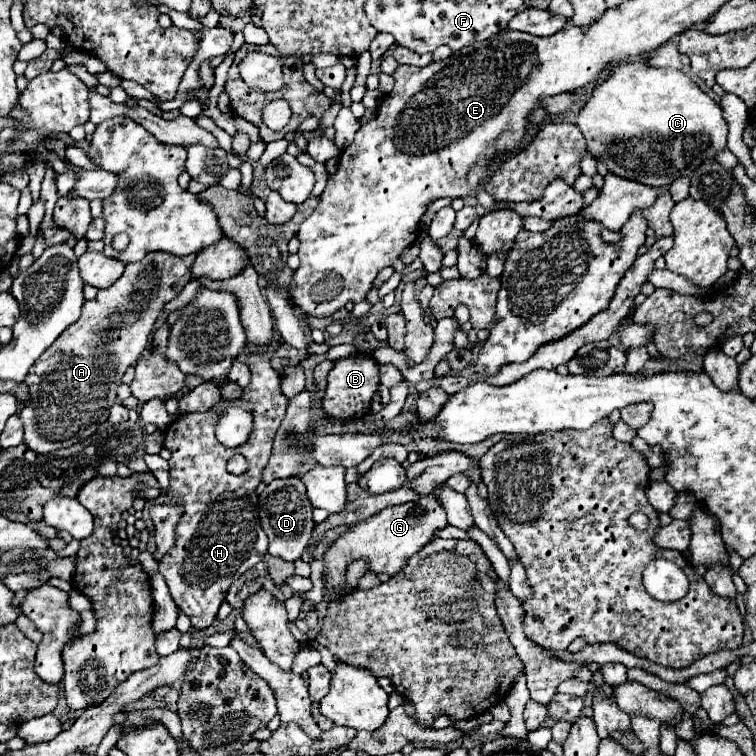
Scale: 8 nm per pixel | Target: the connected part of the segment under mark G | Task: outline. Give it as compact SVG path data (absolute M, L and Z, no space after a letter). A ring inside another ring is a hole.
M436 495L420 497L418 501L410 501L404 505L386 507L380 513L372 515L366 521L360 521L348 529L324 555L324 601L328 601L328 595L332 589L338 589L344 585L346 565L354 559L368 559L372 573L388 573L396 575L402 571L408 563L408 559L418 553L424 545L428 545L438 529L444 529L448 525L448 517Z

